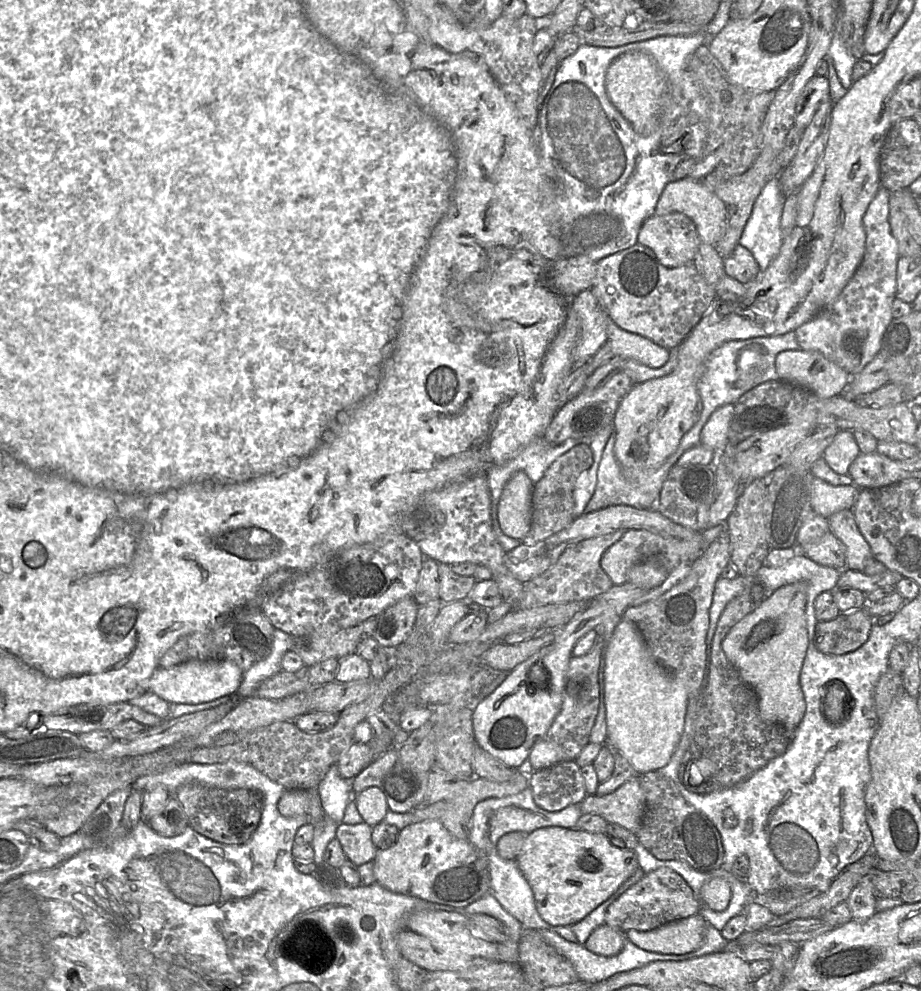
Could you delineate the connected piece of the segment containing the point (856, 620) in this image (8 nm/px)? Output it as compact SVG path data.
M861 608L841 612L836 618L818 622L814 633L817 650L828 655L844 655L860 648L868 639L874 617Z

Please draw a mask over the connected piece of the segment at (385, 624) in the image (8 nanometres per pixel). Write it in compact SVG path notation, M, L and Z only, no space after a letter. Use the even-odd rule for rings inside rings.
M406 597L389 606L376 616L376 627L372 634L384 648L395 648L412 633L416 621L418 603Z

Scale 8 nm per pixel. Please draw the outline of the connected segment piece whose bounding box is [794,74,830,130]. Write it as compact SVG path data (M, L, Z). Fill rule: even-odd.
M815 74L798 97L794 125L805 130L818 108L829 99L830 85L827 76Z

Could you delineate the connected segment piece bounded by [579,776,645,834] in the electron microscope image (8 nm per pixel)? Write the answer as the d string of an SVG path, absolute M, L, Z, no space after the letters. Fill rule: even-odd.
M637 776L610 794L587 795L579 805L582 815L600 815L608 823L619 824L636 834L641 826L645 795Z

